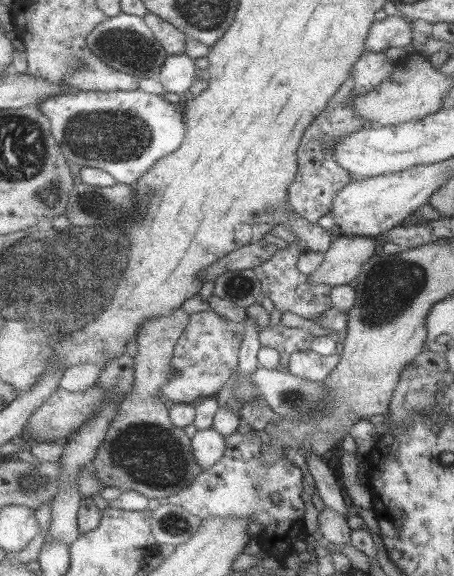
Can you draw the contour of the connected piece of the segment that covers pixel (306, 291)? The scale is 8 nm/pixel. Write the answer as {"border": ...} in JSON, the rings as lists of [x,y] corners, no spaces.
{"border":[[[287,243],[285,248],[276,248],[275,252],[265,262],[252,268],[256,274],[256,279],[260,282],[262,297],[267,297],[273,306],[281,312],[289,311],[300,318],[314,318],[321,314],[326,308],[330,308],[331,299],[329,289],[331,285],[323,284],[308,285],[308,278],[303,273],[297,271],[295,262],[300,255],[297,245]]]}

